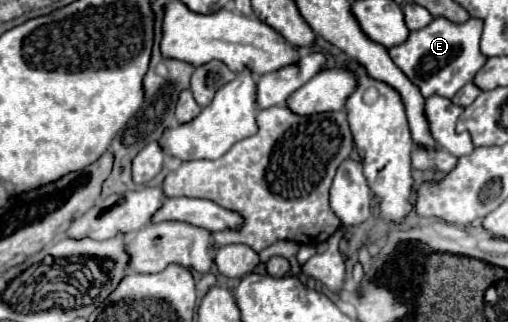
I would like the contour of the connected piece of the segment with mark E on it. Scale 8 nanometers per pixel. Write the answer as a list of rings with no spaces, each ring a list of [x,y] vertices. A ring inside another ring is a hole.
[[[443,17],[433,19],[427,27],[411,31],[411,39],[403,47],[391,47],[391,59],[403,69],[403,73],[421,89],[423,97],[441,95],[451,99],[475,73],[485,65],[487,57],[479,51],[483,21],[469,17],[465,23],[451,23]]]

